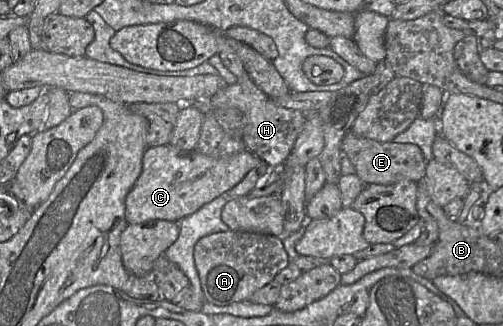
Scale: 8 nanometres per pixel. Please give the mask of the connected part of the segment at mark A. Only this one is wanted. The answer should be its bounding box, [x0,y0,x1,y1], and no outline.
[194,230,290,306]

